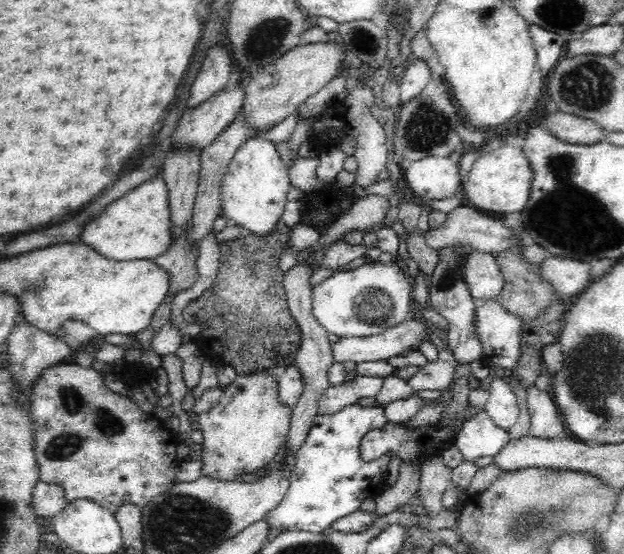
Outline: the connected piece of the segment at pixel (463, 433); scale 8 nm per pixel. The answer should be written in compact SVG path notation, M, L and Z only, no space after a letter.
M480 410L461 424L453 445L458 448L464 461L472 462L482 456L496 456L508 444L508 435L508 431L494 425L485 410Z

